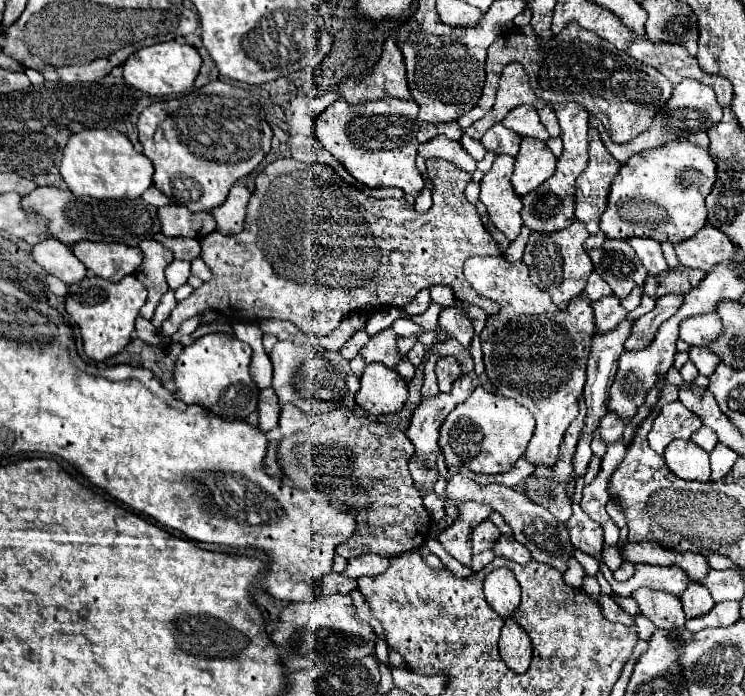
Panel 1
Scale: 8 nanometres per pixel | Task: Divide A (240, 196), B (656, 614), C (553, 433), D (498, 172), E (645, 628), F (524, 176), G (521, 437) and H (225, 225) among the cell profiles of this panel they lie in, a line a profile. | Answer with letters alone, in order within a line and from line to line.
A H
B
C
D
E
F
G

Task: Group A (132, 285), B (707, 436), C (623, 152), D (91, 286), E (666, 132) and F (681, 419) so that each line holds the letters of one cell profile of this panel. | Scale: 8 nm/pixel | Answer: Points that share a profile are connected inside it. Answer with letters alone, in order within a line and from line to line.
A D
B
C E
F

